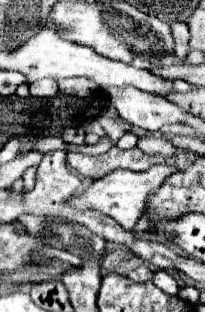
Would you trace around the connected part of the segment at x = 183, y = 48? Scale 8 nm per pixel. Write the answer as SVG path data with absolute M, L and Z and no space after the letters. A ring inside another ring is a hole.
M173 22L169 24L171 26L171 34L173 34L173 40L175 40L175 54L179 58L185 58L187 52L189 52L189 30L187 30L187 24L185 22Z

